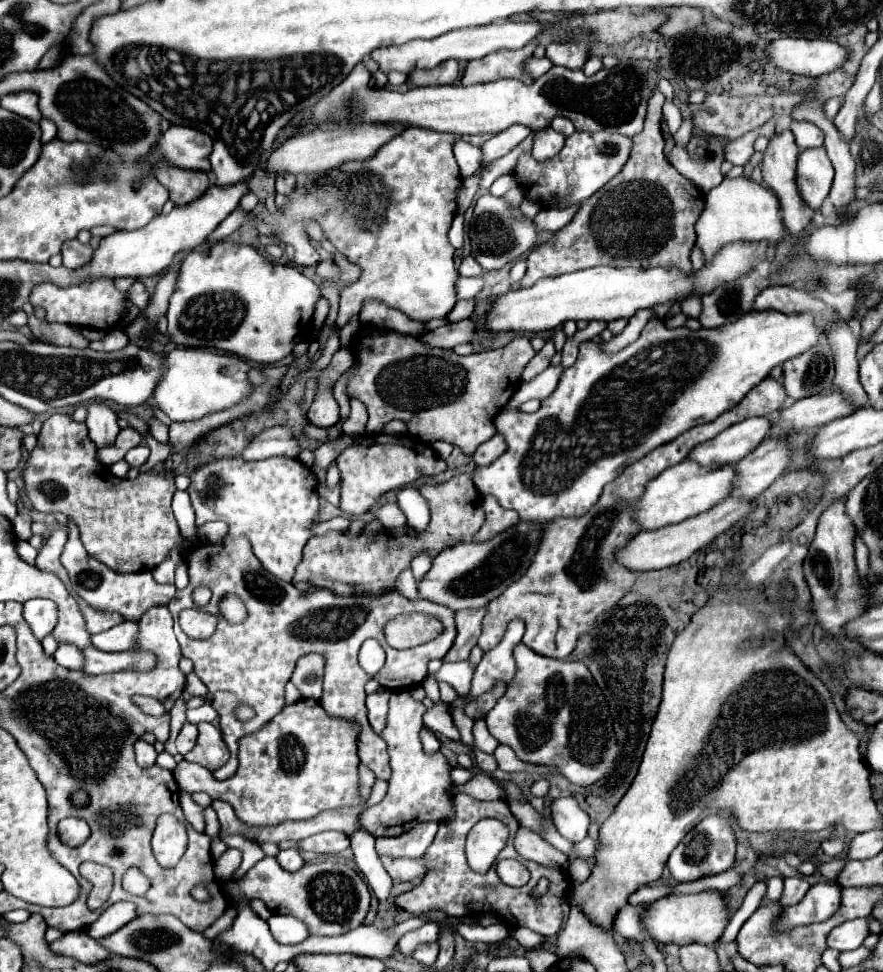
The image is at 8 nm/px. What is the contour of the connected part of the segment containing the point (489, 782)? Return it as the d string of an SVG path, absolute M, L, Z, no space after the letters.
M486 773L474 775L474 777L470 779L470 783L462 785L460 789L462 789L464 793L474 795L476 799L484 799L484 801L498 801L498 799L504 799L504 797L506 797L506 793L504 793L504 789L500 787L500 783L498 783L494 777L486 775Z

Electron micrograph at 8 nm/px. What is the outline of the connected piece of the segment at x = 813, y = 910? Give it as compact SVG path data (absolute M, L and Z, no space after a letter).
M822 881L810 887L804 901L794 907L786 907L780 917L780 929L792 929L796 925L822 923L836 913L840 905L840 887L832 881Z

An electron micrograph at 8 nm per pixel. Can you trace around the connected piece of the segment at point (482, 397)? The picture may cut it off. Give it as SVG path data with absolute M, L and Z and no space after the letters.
M364 327L354 335L354 355L362 361L352 381L348 383L348 395L358 397L370 413L366 423L366 433L382 433L384 425L392 419L402 419L408 423L408 431L412 437L418 437L424 443L448 441L458 445L466 455L472 455L476 447L488 441L494 433L494 415L506 407L510 397L520 385L520 375L528 361L534 357L530 341L526 337L516 337L510 345L492 351L472 353L472 355L456 355L450 349L432 349L422 345L416 337L404 337L394 331L380 331L374 327Z

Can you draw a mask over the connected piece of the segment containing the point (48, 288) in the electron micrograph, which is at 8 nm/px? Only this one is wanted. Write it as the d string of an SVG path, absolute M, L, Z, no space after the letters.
M98 279L74 287L56 287L52 283L42 283L36 285L36 289L30 295L30 303L34 307L42 307L50 323L68 323L82 329L98 329L98 331L112 329L116 327L116 323L122 321L122 315L126 313L126 299L128 293L118 291L112 279Z

